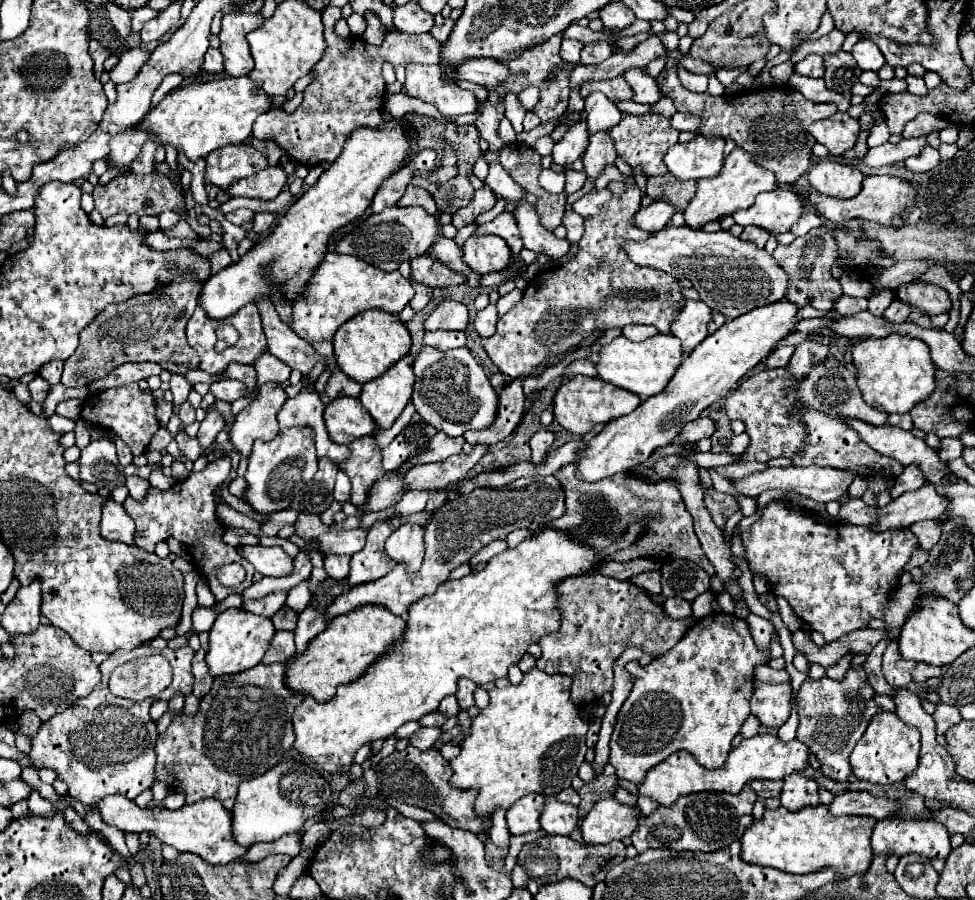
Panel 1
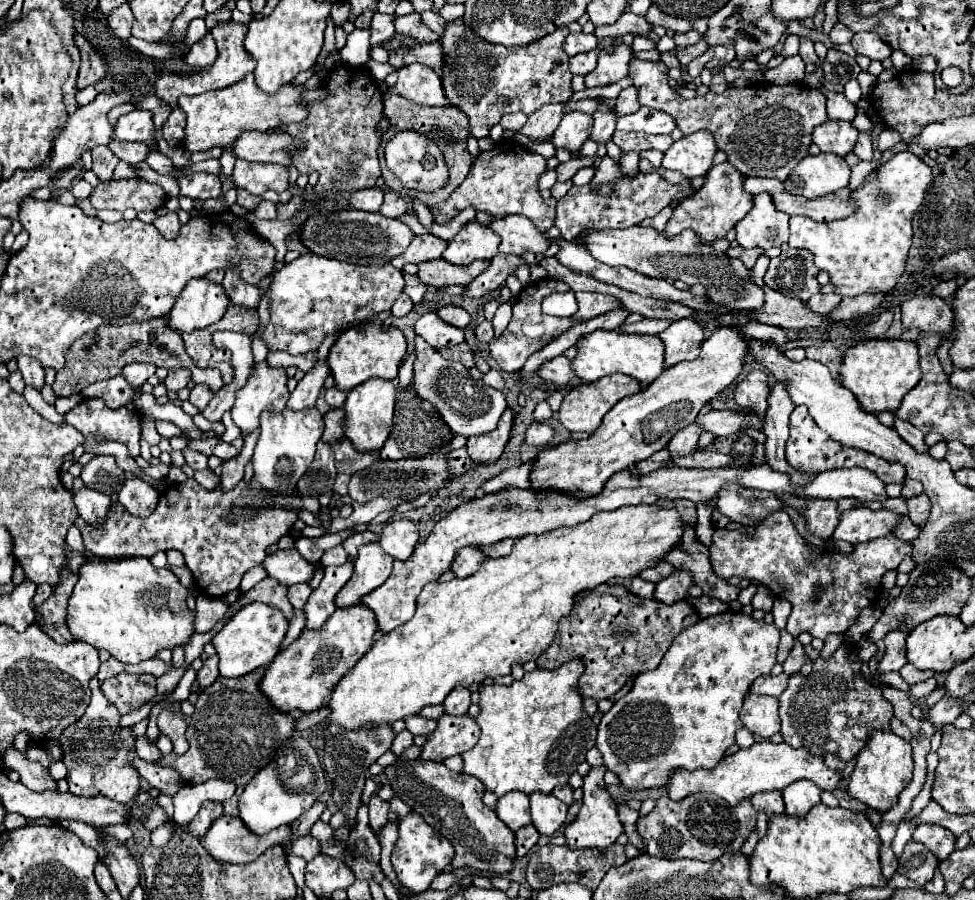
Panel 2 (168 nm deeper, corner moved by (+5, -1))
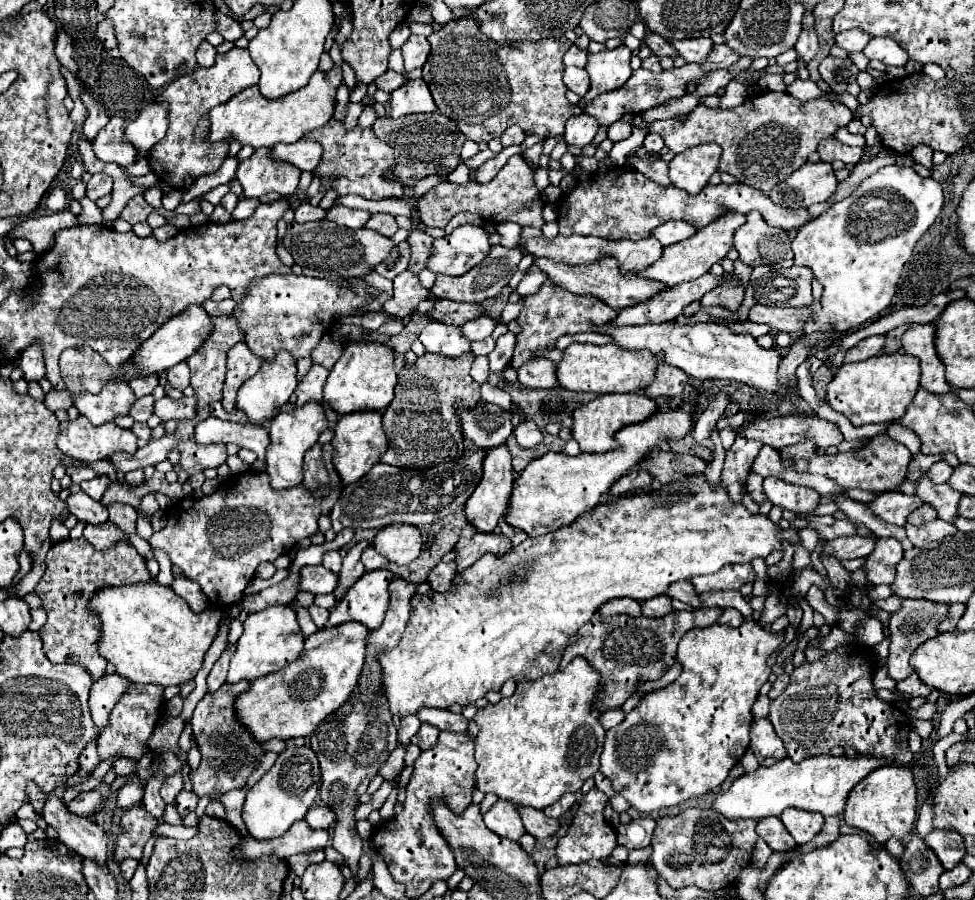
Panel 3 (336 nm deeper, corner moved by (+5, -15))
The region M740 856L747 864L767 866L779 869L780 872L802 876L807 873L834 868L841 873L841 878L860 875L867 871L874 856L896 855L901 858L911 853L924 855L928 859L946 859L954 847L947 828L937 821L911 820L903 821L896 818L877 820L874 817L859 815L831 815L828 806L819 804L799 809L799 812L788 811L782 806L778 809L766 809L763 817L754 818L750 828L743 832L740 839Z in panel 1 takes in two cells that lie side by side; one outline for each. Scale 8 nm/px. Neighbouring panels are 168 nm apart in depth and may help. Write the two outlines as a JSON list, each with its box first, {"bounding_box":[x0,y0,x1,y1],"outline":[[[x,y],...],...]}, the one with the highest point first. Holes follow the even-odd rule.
[{"bounding_box":[740,804,876,878],"outline":[[[825,804],[808,806],[799,812],[788,811],[782,806],[766,809],[763,817],[754,818],[750,828],[743,832],[740,856],[747,864],[767,866],[798,876],[825,868],[834,868],[841,873],[841,878],[860,875],[867,871],[874,859],[870,837],[876,824],[874,817],[831,815]]]},{"bounding_box":[870,818,954,860],"outline":[[[896,818],[877,820],[870,837],[870,844],[874,856],[886,855],[886,857],[891,857],[896,855],[897,858],[901,858],[905,855],[916,853],[924,855],[930,860],[933,858],[945,860],[954,847],[947,828],[944,828],[937,821],[903,821]]]}]

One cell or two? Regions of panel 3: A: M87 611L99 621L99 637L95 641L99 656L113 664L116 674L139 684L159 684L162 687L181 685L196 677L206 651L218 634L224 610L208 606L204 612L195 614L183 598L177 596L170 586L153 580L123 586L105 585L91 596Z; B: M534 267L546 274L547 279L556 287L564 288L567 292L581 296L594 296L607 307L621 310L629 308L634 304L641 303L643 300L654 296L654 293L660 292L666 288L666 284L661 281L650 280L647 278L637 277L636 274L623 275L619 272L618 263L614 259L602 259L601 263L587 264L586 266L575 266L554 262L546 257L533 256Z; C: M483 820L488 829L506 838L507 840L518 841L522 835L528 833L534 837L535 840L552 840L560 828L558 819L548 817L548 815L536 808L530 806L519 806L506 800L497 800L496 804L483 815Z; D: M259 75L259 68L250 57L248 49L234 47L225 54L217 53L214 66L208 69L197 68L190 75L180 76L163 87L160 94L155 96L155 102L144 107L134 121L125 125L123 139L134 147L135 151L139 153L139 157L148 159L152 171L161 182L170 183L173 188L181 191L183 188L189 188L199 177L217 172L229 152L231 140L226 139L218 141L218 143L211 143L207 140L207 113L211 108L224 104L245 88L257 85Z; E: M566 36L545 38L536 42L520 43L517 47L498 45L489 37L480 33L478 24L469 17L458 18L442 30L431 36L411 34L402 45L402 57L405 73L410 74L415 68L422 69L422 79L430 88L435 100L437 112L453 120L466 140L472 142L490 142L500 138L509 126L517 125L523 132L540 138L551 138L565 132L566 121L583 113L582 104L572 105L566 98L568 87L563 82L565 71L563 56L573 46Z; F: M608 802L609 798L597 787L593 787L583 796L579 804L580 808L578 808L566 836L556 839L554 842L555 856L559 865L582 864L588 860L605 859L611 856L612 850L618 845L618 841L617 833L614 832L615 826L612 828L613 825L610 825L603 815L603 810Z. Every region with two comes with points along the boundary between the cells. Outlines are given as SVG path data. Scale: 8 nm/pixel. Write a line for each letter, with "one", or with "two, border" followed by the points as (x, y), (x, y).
A: one
B: one
C: two, border (516, 805), (515, 808), (526, 832)
D: two, border (155, 101), (166, 106), (168, 123), (165, 134), (149, 150), (147, 157)
E: two, border (427, 37), (430, 49), (421, 68)
F: one

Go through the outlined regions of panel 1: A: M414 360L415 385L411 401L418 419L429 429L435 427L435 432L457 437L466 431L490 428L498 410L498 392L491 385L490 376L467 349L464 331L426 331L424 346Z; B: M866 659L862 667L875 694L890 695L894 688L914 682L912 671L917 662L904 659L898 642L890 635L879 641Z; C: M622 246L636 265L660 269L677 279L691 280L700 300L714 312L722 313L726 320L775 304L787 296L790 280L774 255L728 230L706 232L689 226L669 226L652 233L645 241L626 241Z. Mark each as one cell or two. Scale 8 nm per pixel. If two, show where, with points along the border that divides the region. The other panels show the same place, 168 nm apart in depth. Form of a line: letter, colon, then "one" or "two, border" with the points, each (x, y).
A: two, border (424, 345), (430, 345), (439, 350), (449, 350), (465, 346)
B: two, border (891, 639), (882, 652), (881, 672), (884, 679), (893, 688)
C: one

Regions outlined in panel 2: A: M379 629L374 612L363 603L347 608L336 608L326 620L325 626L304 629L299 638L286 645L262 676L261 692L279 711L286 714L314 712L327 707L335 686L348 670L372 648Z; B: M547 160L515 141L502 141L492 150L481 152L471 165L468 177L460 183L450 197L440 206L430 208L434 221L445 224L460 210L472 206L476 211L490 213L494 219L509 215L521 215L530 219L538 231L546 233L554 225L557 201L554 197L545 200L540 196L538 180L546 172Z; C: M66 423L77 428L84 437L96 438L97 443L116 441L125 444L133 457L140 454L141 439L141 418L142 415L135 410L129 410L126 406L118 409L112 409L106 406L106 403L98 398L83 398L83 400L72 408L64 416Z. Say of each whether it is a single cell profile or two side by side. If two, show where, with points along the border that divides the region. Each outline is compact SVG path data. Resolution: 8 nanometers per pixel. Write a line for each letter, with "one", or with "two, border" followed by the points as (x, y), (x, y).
A: one
B: one
C: one

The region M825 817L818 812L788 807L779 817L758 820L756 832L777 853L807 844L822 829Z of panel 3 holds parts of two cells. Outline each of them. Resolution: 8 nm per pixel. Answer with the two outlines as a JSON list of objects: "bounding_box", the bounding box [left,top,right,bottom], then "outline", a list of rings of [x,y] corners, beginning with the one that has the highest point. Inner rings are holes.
[{"bounding_box":[779,807,825,846],"outline":[[[793,807],[786,808],[779,817],[798,846],[812,841],[822,829],[825,821],[825,817],[818,812]]]},{"bounding_box":[756,817,798,853],"outline":[[[780,817],[761,818],[761,820],[758,820],[756,832],[774,852],[787,853],[792,848],[798,847],[790,832],[787,832]]]}]

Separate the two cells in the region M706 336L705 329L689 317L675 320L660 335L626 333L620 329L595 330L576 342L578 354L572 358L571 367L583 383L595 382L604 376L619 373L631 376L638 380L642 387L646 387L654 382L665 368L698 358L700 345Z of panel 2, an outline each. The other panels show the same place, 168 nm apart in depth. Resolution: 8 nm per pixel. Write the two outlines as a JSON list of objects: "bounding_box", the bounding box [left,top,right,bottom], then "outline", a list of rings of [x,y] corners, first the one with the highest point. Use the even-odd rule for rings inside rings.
[{"bounding_box":[659,317,706,368],"outline":[[[689,317],[675,320],[659,335],[665,347],[665,368],[698,358],[700,345],[706,336],[705,329],[702,329],[695,320]]]},{"bounding_box":[571,330,665,387],"outline":[[[595,330],[576,342],[578,354],[571,360],[572,371],[583,383],[595,382],[611,374],[627,374],[640,382],[642,387],[649,386],[665,370],[665,347],[659,335],[626,333],[617,330]]]}]

